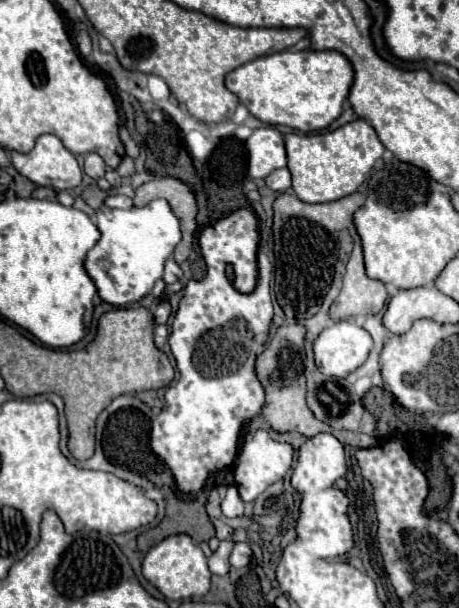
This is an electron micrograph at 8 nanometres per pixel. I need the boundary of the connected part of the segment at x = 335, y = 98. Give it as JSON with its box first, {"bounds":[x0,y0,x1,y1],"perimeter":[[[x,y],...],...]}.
{"bounds":[225,51,353,133],"perimeter":[[[281,51],[253,59],[225,77],[225,87],[237,95],[237,99],[265,125],[285,125],[303,133],[319,131],[329,127],[339,115],[341,105],[349,95],[353,83],[353,67],[339,51]]]}

